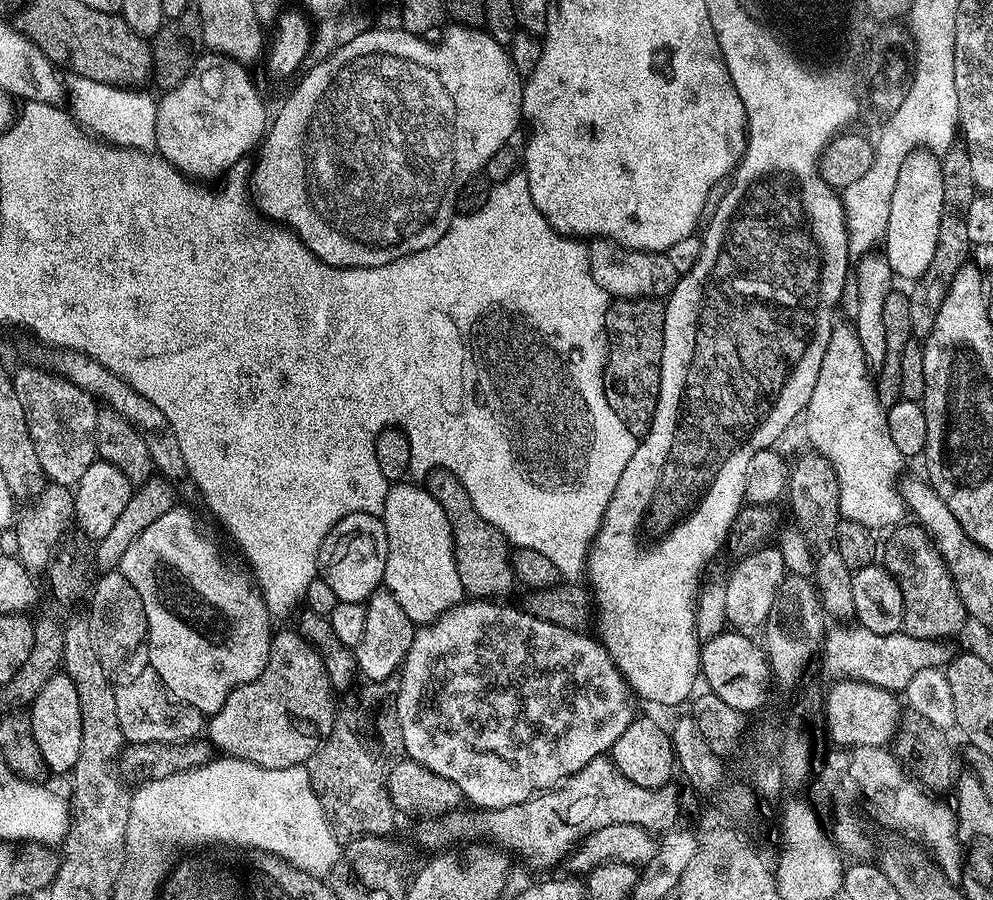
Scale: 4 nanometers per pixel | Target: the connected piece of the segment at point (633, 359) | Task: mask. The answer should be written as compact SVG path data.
M656 298L613 299L608 305L604 329L608 331L608 363L604 365L604 393L608 405L626 422L630 434L643 438L652 425L660 397L664 304Z

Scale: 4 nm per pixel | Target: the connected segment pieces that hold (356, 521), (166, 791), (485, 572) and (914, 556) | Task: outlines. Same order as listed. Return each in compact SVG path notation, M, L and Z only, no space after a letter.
M365 512L350 514L339 520L322 542L318 565L319 579L324 580L330 590L334 590L337 601L364 604L384 583L387 553L388 539L383 519Z
M225 755L221 759L213 758L197 768L170 774L170 778L148 780L131 793L124 844L132 844L132 852L144 860L144 868L157 877L156 868L152 868L152 864L156 864L156 848L160 848L160 852L172 852L172 844L184 844L184 840L208 836L212 846L233 844L236 850L269 852L299 872L327 877L340 860L342 845L334 838L326 822L322 806L312 789L307 767L295 764L282 770L270 770L233 756Z
M433 468L426 476L428 492L442 506L446 514L446 522L450 522L452 531L452 549L454 562L458 570L458 578L462 578L465 593L472 598L494 598L498 592L504 592L514 584L512 560L508 539L474 506L470 494L466 494L466 486L450 470Z
M901 522L887 536L888 541L882 544L882 567L896 579L902 590L903 631L909 632L914 638L931 640L950 638L954 632L962 631L970 617L931 533L915 522Z

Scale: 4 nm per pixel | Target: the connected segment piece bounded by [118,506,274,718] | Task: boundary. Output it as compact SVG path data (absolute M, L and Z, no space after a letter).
M183 506L172 508L162 518L157 518L151 526L146 526L142 534L138 534L138 539L130 545L130 550L126 550L122 558L118 571L123 574L138 590L138 598L142 598L142 606L146 610L146 622L148 623L148 663L156 673L158 678L164 683L165 688L172 693L176 699L194 706L199 712L204 713L205 717L211 718L218 710L222 710L222 702L230 698L232 691L246 682L254 682L262 670L266 670L266 658L270 658L270 646L274 635L274 617L268 613L268 608L264 604L264 598L251 583L247 584L240 576L235 576L226 565L220 561L220 556L216 553L216 548L196 529L196 520L187 512Z

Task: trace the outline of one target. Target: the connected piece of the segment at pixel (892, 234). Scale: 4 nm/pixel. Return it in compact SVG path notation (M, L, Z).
M932 150L909 153L902 170L891 181L892 196L888 200L888 222L882 233L882 251L888 257L893 273L905 282L917 280L934 256L938 240L938 222L942 218L942 166L940 156Z

